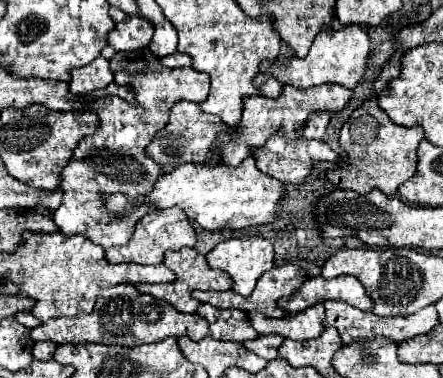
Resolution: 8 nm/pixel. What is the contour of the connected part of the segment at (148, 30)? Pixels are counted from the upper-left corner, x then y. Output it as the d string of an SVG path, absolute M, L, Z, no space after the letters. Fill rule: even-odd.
M126 16L126 20L116 24L116 28L108 34L108 44L118 52L132 52L146 48L150 44L152 32L154 28L148 20Z

